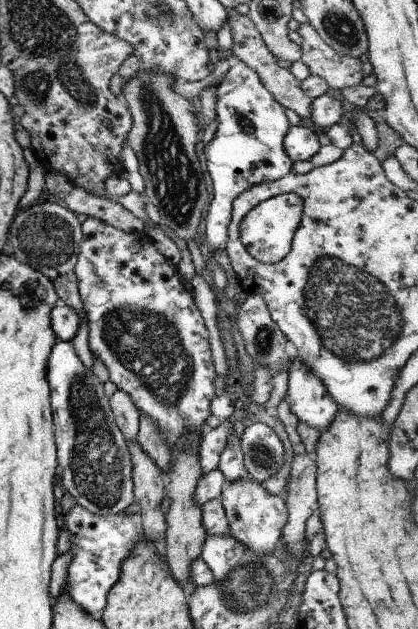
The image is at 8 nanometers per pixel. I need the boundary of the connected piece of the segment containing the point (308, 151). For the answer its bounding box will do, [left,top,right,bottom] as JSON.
[284,126,322,161]

